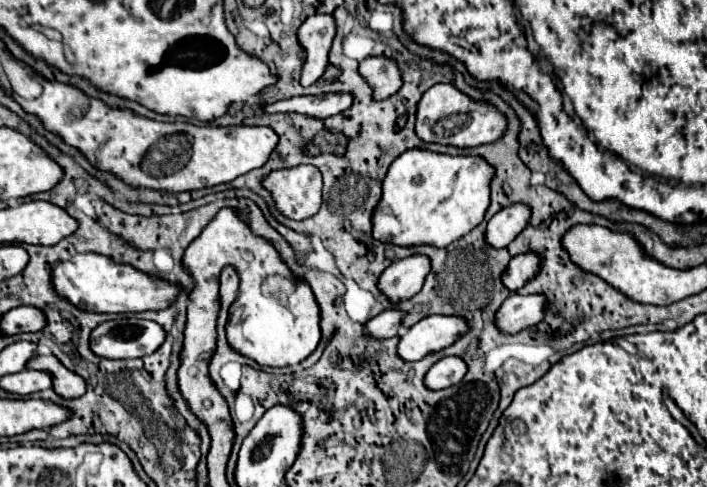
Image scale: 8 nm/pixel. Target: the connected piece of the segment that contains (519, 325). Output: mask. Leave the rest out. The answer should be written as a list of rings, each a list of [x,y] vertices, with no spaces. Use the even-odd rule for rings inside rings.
[[[517,295],[505,299],[495,315],[497,329],[507,335],[515,335],[527,327],[537,325],[543,319],[545,297],[543,295]]]

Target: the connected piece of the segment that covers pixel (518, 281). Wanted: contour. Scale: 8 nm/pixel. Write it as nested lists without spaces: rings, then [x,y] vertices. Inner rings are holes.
[[[535,253],[517,255],[509,261],[509,267],[505,269],[505,275],[501,277],[501,281],[505,283],[505,287],[509,291],[517,291],[529,279],[533,279],[537,275],[537,271],[539,271],[539,257]]]

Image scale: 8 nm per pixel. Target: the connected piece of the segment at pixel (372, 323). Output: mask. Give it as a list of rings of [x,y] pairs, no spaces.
[[[387,309],[383,313],[379,313],[377,317],[369,319],[365,323],[365,335],[373,337],[373,339],[387,339],[387,337],[395,337],[399,327],[401,327],[401,319],[403,313],[397,309]]]

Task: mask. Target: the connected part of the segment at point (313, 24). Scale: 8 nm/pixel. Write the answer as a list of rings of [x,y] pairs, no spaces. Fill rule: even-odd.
[[[313,15],[297,31],[297,41],[305,51],[301,85],[313,85],[327,67],[327,55],[335,37],[335,21],[331,15]]]

